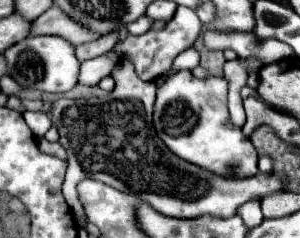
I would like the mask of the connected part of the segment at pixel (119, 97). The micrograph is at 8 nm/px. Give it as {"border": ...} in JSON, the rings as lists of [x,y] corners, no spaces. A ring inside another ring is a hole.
{"border":[[[122,58],[112,70],[116,88],[100,98],[68,100],[60,98],[52,106],[52,124],[58,128],[60,144],[68,152],[68,172],[64,180],[64,198],[75,215],[85,217],[84,208],[74,194],[76,184],[84,178],[104,182],[120,192],[130,192],[156,212],[174,218],[218,216],[230,218],[236,208],[252,198],[262,200],[266,194],[282,192],[282,180],[274,174],[256,174],[252,178],[222,178],[194,164],[178,160],[152,132],[152,106],[156,84],[136,76],[130,58]]]}

